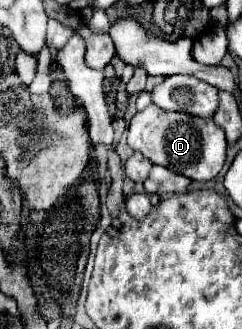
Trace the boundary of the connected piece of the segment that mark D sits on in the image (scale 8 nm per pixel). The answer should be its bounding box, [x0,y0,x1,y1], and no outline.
[127,104,225,182]

